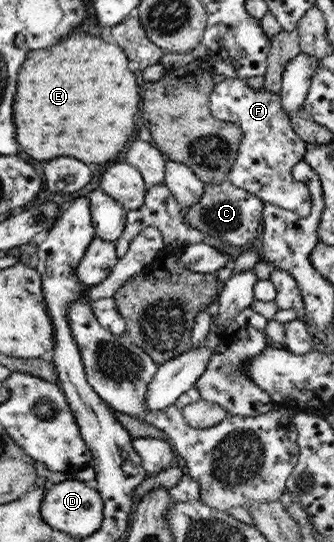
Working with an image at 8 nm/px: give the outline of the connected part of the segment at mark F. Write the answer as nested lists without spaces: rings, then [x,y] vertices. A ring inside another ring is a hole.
[[[236,75],[234,79],[226,78],[215,84],[209,94],[209,107],[217,121],[236,124],[243,132],[237,158],[230,169],[228,181],[241,190],[256,196],[264,204],[280,206],[280,208],[294,212],[300,218],[309,216],[312,210],[310,190],[306,185],[294,181],[294,177],[292,177],[292,169],[302,161],[307,143],[294,133],[289,116],[280,105],[279,95],[266,90],[265,87],[259,91],[253,90],[246,85],[246,79]]]

